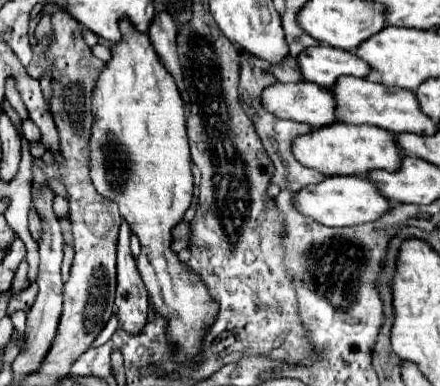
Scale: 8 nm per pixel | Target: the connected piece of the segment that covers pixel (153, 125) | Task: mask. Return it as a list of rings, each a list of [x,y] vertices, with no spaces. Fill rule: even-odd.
[[[127,18],[119,22],[119,30],[123,38],[113,44],[111,58],[105,62],[91,96],[93,110],[93,126],[89,138],[89,176],[93,180],[95,190],[113,200],[119,206],[119,214],[127,220],[129,228],[137,234],[141,242],[141,254],[137,258],[139,274],[149,292],[149,304],[153,310],[165,314],[169,318],[167,338],[175,346],[175,358],[179,362],[193,362],[193,356],[201,350],[199,342],[203,340],[205,328],[213,324],[211,318],[217,314],[217,304],[211,302],[203,282],[199,282],[197,274],[193,274],[169,248],[171,244],[171,228],[181,222],[183,214],[191,206],[193,198],[193,174],[191,174],[191,154],[189,154],[189,138],[187,138],[187,118],[185,104],[175,86],[175,80],[167,70],[163,70],[163,62],[155,54],[151,40],[147,34],[139,34],[139,30],[131,30],[127,26]]]

